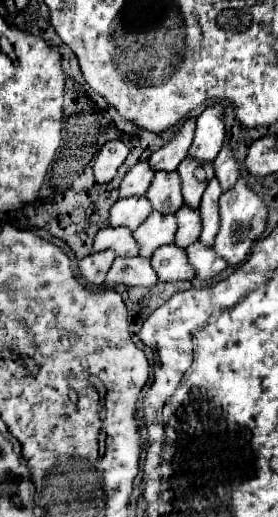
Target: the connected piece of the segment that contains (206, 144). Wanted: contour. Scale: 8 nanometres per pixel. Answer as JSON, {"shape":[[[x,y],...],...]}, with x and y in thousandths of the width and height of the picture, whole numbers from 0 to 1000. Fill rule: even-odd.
{"shape":[[[766,201],[745,205],[723,224],[709,228],[709,251],[701,251],[701,271],[680,286],[680,302],[709,306],[716,313],[752,313],[773,309],[788,298],[802,271],[809,271],[809,236],[802,236],[809,205],[802,201]]]}

